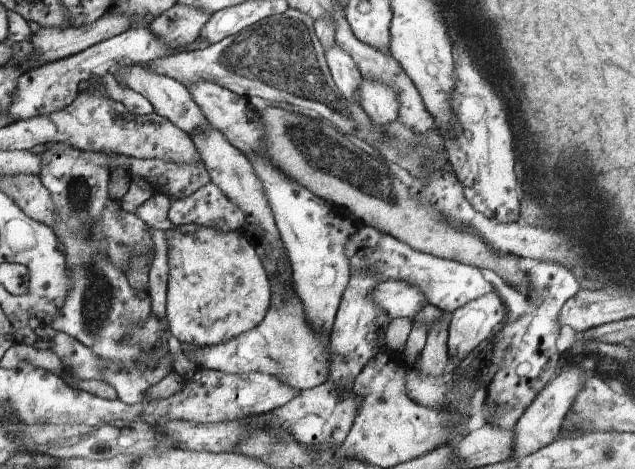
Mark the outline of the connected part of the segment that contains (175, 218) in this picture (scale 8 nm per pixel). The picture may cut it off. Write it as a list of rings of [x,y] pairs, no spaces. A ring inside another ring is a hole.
[[[212,181],[190,196],[171,200],[168,218],[174,227],[191,225],[223,231],[240,231],[245,224],[244,212]]]

